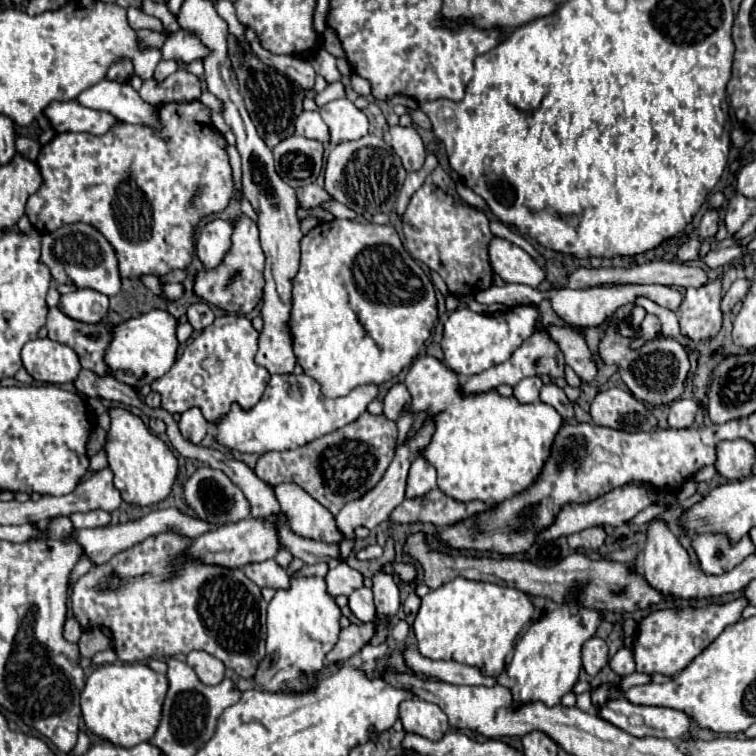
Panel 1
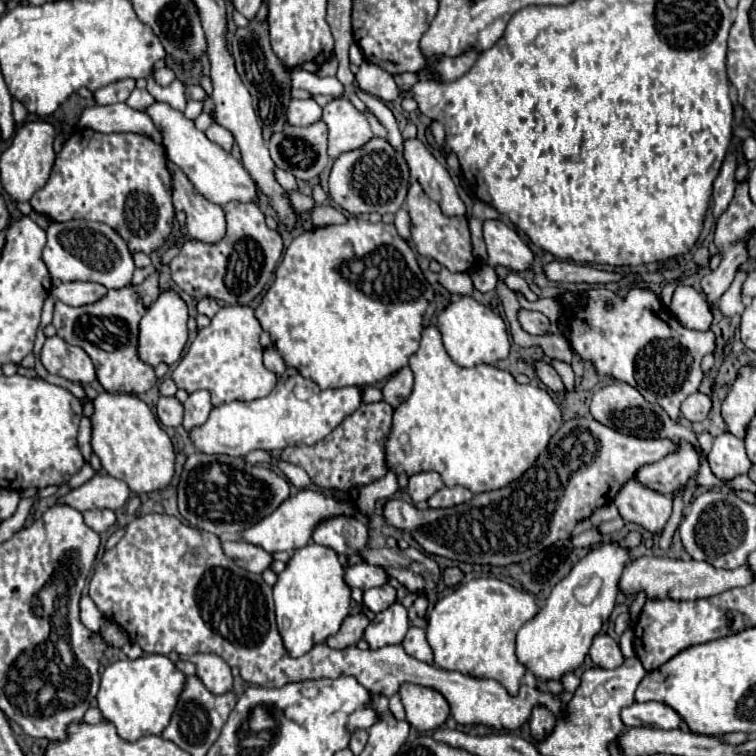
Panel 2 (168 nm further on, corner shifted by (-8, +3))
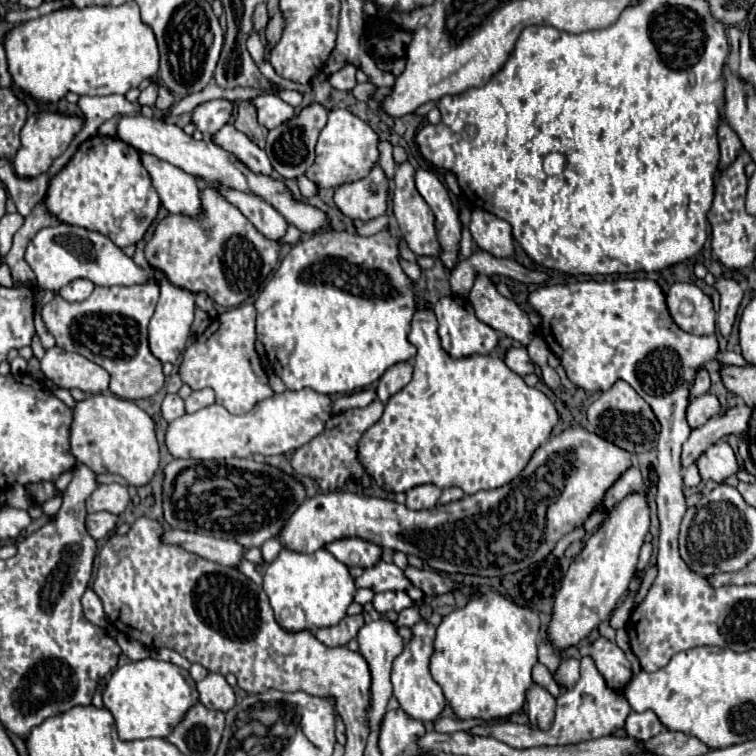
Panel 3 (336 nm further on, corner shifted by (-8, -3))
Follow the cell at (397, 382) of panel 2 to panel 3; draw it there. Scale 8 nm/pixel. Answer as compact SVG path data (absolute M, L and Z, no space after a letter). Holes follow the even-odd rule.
M400 362L400 364L394 364L392 368L388 368L378 384L380 402L386 404L388 398L392 398L392 394L400 392L410 380L412 380L412 364L410 362Z

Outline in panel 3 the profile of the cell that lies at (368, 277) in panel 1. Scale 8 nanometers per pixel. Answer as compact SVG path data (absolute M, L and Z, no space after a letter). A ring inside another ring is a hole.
M332 230L300 240L282 258L254 308L258 312L256 336L264 344L276 376L282 378L288 390L312 388L328 396L352 394L378 382L388 366L412 362L416 356L416 348L406 336L418 310L418 292L400 266L398 242L388 230L366 238L346 230Z

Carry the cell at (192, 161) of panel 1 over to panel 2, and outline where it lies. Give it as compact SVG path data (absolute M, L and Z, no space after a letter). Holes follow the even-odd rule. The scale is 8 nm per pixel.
M84 128L74 132L64 144L48 182L32 196L30 204L52 222L68 222L72 218L104 222L124 238L132 254L150 254L162 246L174 218L172 186L168 184L164 160L164 148L146 136L102 134Z

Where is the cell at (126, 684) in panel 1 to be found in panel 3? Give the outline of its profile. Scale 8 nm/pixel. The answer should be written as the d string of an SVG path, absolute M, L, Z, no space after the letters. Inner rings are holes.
M146 658L116 668L106 684L102 700L104 708L110 710L116 720L120 740L140 740L150 736L166 738L184 718L186 710L198 702L198 690L188 670L170 662Z

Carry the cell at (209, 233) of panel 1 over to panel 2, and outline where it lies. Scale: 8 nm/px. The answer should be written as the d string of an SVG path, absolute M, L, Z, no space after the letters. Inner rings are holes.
M168 158L166 164L172 176L172 204L176 210L186 214L188 236L204 242L220 240L220 236L226 232L222 206L212 204L202 194L198 194L188 176L184 176L184 172L180 172L180 168L176 168L176 164L172 164Z

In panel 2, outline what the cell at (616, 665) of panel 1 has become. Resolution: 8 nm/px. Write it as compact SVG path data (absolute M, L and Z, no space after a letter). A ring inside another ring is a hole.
M628 628L628 632L624 632L622 636L620 636L620 648L622 648L622 654L626 656L626 658L632 658L634 656L634 646L632 646L632 632L630 632L630 628Z

